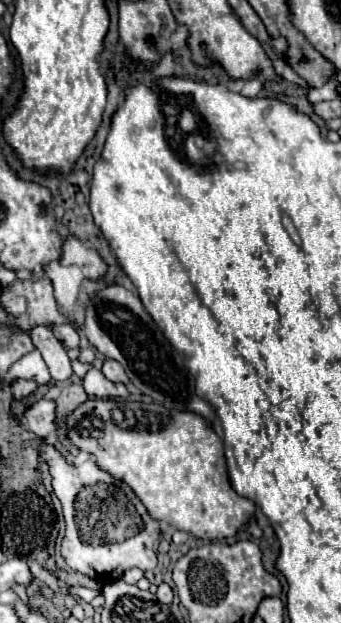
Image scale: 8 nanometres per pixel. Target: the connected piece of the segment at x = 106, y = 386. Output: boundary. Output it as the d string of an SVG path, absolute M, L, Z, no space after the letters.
M91 368L87 372L87 376L83 378L83 386L85 386L85 392L95 398L127 398L129 396L123 384L115 384L107 380L103 372L97 368Z

